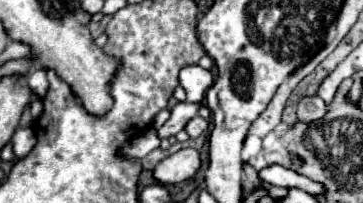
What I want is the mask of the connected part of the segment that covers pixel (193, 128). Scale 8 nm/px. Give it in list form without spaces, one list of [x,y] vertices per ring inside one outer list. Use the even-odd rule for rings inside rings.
[[[194,116],[188,124],[186,124],[186,134],[190,136],[190,138],[198,138],[202,132],[206,132],[206,128],[208,128],[208,120],[204,120],[204,118],[200,118],[200,116]]]

